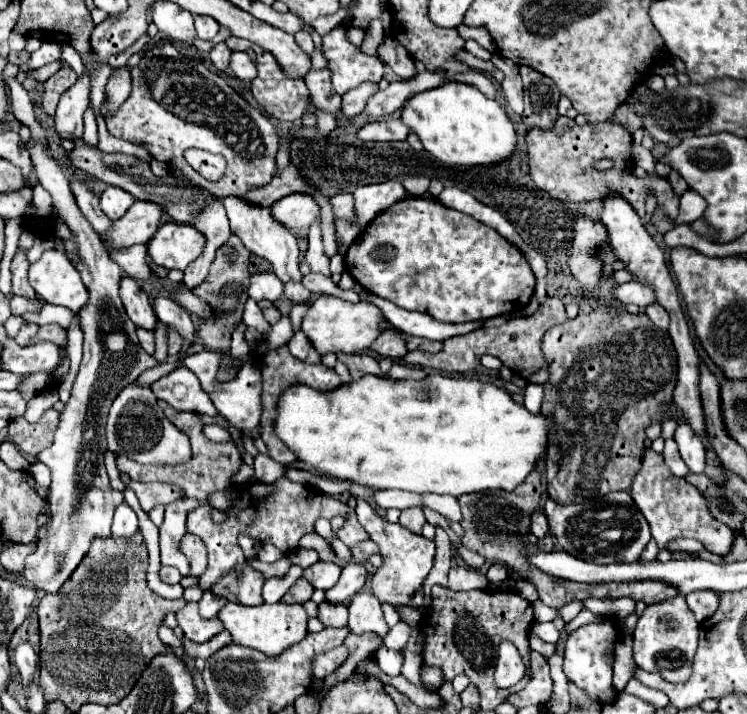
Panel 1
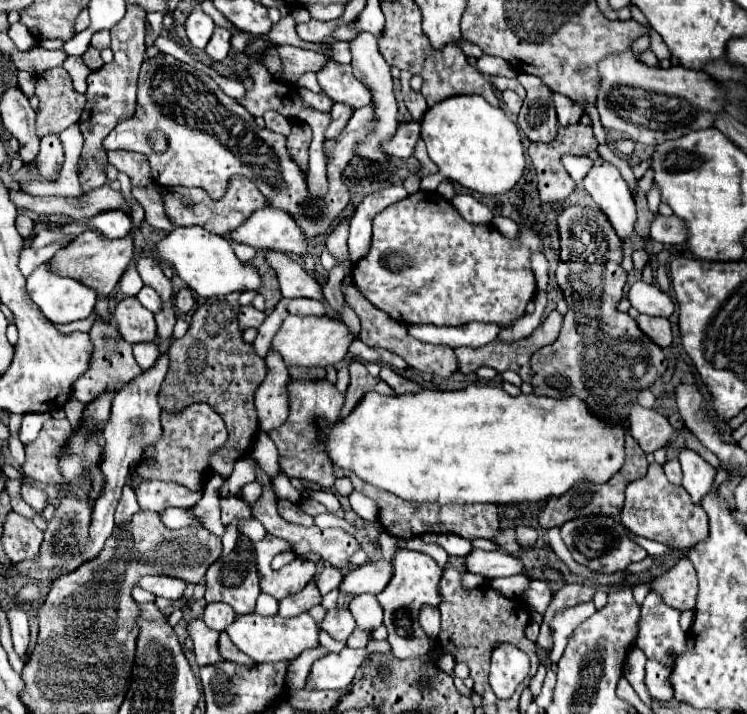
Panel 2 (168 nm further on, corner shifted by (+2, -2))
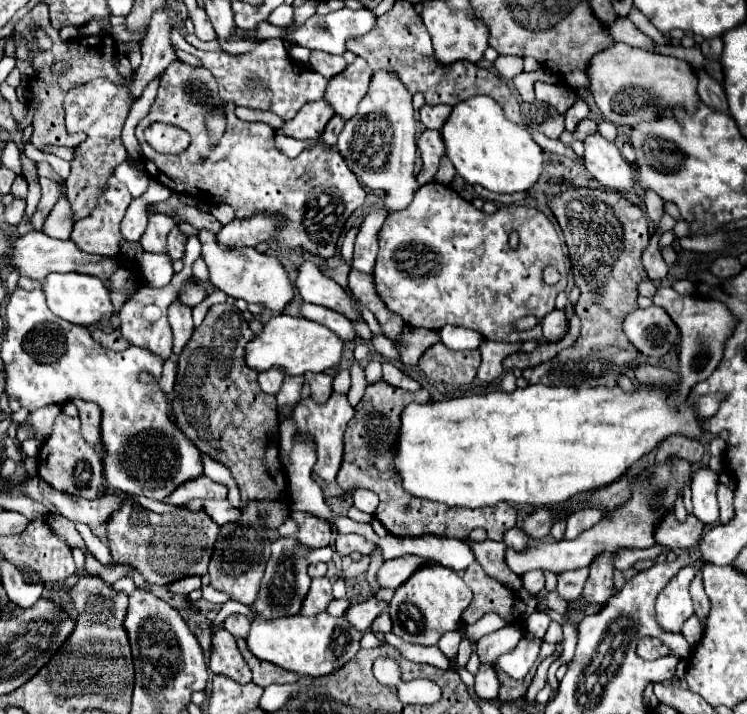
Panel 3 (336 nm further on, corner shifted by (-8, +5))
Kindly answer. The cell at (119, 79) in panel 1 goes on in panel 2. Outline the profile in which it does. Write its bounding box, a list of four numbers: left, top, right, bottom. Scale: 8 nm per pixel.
[78,4,146,192]

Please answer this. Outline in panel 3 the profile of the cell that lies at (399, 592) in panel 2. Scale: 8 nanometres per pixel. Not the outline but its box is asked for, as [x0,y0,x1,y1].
[390,565,472,645]

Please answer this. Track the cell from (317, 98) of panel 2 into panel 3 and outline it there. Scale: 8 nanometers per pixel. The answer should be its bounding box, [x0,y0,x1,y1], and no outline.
[280,101,334,143]

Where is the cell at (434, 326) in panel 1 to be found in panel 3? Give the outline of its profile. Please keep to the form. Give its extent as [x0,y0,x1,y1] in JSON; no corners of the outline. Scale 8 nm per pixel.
[440,325,482,351]

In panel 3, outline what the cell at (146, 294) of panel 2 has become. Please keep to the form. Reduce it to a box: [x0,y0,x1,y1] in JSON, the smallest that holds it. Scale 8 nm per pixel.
[140,253,174,287]

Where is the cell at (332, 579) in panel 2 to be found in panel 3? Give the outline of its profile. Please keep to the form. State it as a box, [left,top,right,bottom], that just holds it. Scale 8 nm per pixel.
[344,557,370,577]

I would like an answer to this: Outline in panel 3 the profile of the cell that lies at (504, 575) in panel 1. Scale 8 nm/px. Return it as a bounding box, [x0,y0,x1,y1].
[522,571,544,593]

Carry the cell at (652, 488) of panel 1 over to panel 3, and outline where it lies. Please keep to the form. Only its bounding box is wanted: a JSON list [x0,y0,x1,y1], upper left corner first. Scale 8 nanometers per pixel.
[656,513,704,549]

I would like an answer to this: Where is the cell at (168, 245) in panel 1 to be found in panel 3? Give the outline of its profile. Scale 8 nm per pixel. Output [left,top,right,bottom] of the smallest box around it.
[200,231,294,313]

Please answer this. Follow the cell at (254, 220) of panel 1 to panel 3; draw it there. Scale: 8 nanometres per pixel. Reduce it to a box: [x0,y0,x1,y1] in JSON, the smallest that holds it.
[296,261,360,321]

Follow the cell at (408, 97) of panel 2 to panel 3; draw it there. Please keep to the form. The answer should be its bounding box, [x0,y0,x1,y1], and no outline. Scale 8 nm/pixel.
[420,105,452,131]

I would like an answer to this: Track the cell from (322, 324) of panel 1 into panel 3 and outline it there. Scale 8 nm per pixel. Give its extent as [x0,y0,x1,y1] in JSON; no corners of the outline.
[246,315,344,375]

